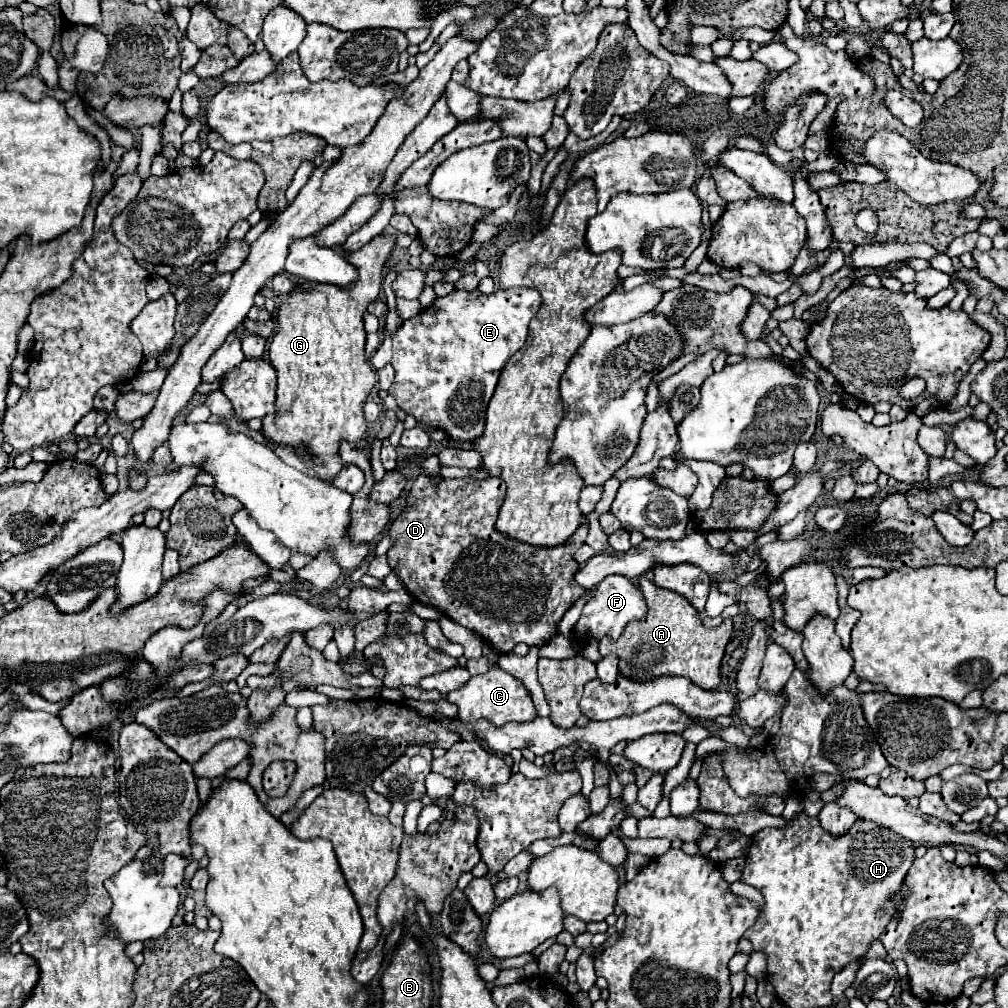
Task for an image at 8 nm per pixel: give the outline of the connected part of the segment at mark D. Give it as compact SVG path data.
M422 472L408 492L406 506L386 530L386 536L394 538L394 546L386 552L388 564L410 596L414 596L412 600L432 606L464 628L480 634L492 650L500 654L510 652L518 642L526 642L528 646L542 644L554 634L556 622L564 612L584 594L584 590L574 584L574 574L580 568L574 560L574 552L584 544L588 534L588 526L582 524L566 544L556 548L528 546L510 540L494 530L504 496L506 484L500 478L446 480L430 478Z

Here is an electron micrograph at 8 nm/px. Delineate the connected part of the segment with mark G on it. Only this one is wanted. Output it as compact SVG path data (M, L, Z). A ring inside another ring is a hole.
M376 236L358 252L346 256L346 260L352 262L360 272L358 282L352 288L304 282L310 288L308 294L292 292L288 298L280 302L280 312L278 312L280 330L274 334L268 346L270 362L278 372L278 390L276 390L276 412L268 414L262 420L262 434L272 444L302 450L304 454L300 458L308 468L308 472L314 474L318 480L326 480L330 484L334 476L344 468L340 460L342 440L346 440L352 448L358 448L362 446L362 440L366 440L368 436L362 406L376 382L376 372L370 368L364 352L366 346L364 312L370 302L378 300L378 294L382 290L382 268L394 246L396 246L394 236Z

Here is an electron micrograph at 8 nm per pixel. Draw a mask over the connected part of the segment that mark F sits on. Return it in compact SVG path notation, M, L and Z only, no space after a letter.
M612 574L612 576L606 576L606 580L602 580L598 584L594 598L586 602L582 616L578 618L578 622L574 626L574 634L576 634L578 642L602 640L604 636L618 640L624 626L630 620L640 620L644 616L646 616L646 600L642 596L642 590L634 582L630 582L626 576Z

